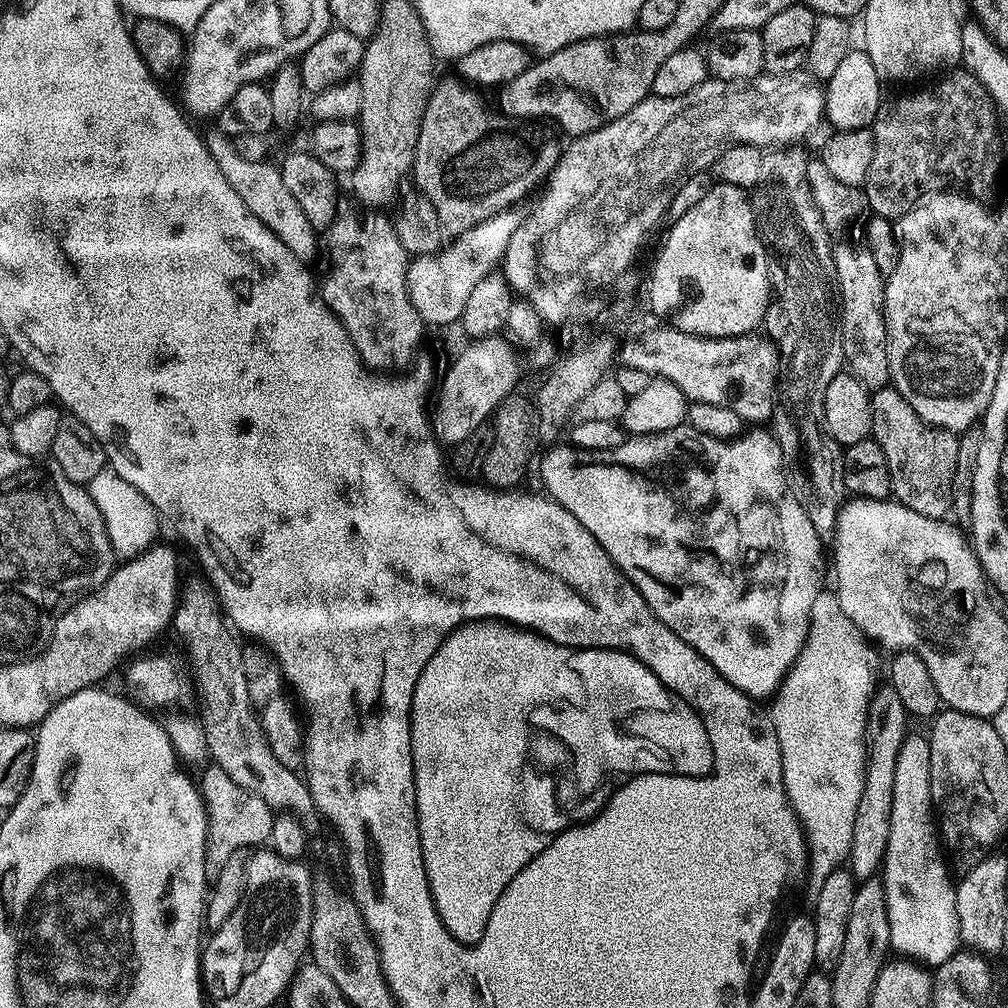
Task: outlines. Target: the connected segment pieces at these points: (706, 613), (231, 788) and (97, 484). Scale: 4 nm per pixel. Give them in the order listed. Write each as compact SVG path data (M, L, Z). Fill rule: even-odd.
M681 426L674 430L666 430L658 434L650 434L649 436L632 436L625 438L622 446L614 446L614 450L602 450L601 452L591 452L585 448L577 448L571 442L560 442L555 446L549 447L548 453L544 457L541 455L538 460L540 464L540 480L544 483L543 491L547 493L556 503L562 505L567 512L574 514L574 518L578 518L578 522L582 522L582 526L586 526L586 530L590 530L590 534L594 534L594 538L602 546L602 550L606 550L606 554L610 554L610 558L620 567L621 573L632 583L642 594L642 598L650 606L650 610L654 610L654 614L660 619L662 624L670 626L670 630L674 630L674 634L678 634L678 638L682 638L682 642L686 642L690 646L694 646L694 650L698 650L698 654L702 654L702 658L706 658L706 662L710 662L714 666L714 670L718 670L718 674L722 674L732 683L734 687L743 692L747 692L749 697L760 698L756 696L771 697L779 688L781 682L784 681L784 675L792 669L793 662L798 658L798 654L802 650L802 646L808 637L808 628L810 626L810 606L814 606L814 598L818 598L818 594L822 591L820 584L824 580L824 548L822 545L822 537L818 534L818 530L814 530L814 522L808 516L808 508L800 505L800 500L794 493L788 489L788 480L784 477L784 460L786 461L786 453L780 446L780 441L775 435L772 436L768 432L760 432L764 430L752 430L747 434L741 435L739 438L729 438L719 440L716 436L710 434L702 434L698 430L694 430L691 426Z
M208 766L208 769L198 776L198 787L200 797L204 799L204 812L208 815L208 833L206 834L206 854L204 855L204 869L208 875L209 881L215 882L226 862L234 858L234 854L255 849L267 841L272 821L274 819L274 809L258 794L250 794L226 770L215 766ZM255 844L260 844L256 845Z
M105 466L101 472L94 474L94 478L86 487L94 506L98 506L102 514L108 537L112 543L112 551L117 557L140 557L157 543L156 535L160 532L162 517L138 489L130 486L130 482L126 482L126 478L113 472L111 467Z

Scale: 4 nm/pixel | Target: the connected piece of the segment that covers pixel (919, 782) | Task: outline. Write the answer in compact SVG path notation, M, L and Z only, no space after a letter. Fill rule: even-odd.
M908 734L894 765L894 806L890 814L890 842L884 855L882 883L890 922L891 951L924 966L946 962L962 944L956 884L948 873L940 844L942 848L930 794L930 742L927 735Z

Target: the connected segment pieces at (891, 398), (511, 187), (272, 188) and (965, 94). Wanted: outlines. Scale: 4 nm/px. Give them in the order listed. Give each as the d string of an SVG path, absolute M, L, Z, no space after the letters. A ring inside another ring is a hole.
M880 388L871 393L871 398L871 439L876 440L878 446L882 446L882 454L886 454L892 496L910 510L918 510L918 514L943 517L944 511L953 507L951 494L958 459L957 433L926 423L897 388Z
M455 79L444 80L441 84L439 81L428 97L411 170L411 175L416 176L415 187L434 206L441 229L447 235L449 232L452 238L466 234L500 212L515 209L519 200L526 199L532 191L535 193L538 185L547 181L548 175L560 161L562 151L561 137L551 123L540 118L507 116L495 107L488 108L487 102L473 85L463 79Z
M219 130L207 133L206 143L214 162L218 162L218 170L222 170L222 175L226 177L226 182L230 182L232 189L238 193L238 198L242 198L242 202L246 202L246 210L250 214L254 214L254 218L258 218L258 222L262 222L262 226L269 228L280 239L281 244L286 246L286 250L290 250L290 254L294 254L299 260L312 262L316 256L318 233L314 230L314 226L310 226L310 221L306 218L306 213L302 211L302 206L298 206L294 194L290 194L290 190L286 190L286 182L282 182L279 167L275 163L268 164L269 162L264 160L246 162L246 158L242 158L234 150L232 140Z
M952 70L936 79L940 78L929 88L908 92L889 104L888 101L881 103L876 119L870 125L874 134L874 159L870 161L870 174L862 185L862 191L867 207L889 222L906 215L927 193L957 188L973 200L984 202L996 184L996 155L1000 152L1002 116L995 101L972 72Z

